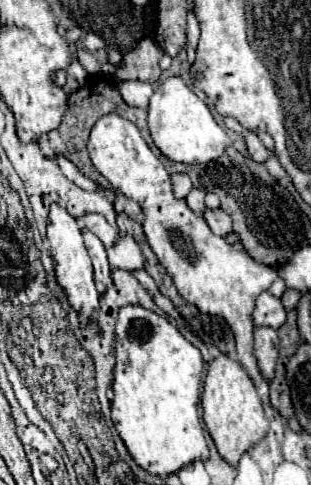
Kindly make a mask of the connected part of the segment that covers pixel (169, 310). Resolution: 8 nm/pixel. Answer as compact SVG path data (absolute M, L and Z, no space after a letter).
M155 293L155 295L153 295L153 301L155 301L155 305L157 305L159 309L163 309L167 315L171 315L171 317L179 317L179 313L177 313L175 307L173 307L173 303L171 303L167 297L163 297L161 293Z

